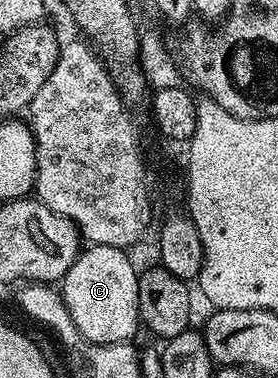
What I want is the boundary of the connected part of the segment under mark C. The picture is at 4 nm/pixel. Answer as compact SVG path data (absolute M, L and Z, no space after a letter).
M93 245L80 249L77 260L71 265L69 272L65 272L61 283L61 293L65 300L65 308L69 308L69 316L73 316L73 324L84 343L104 346L114 342L129 342L136 337L134 334L141 330L139 275L140 271L129 262L126 250Z

